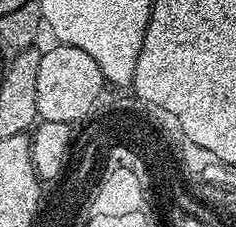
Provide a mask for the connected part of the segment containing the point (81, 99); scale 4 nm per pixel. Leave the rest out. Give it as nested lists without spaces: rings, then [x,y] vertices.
[[[53,43],[49,50],[44,50],[39,59],[39,75],[35,75],[35,107],[41,121],[67,123],[76,126],[97,105],[101,97],[101,88],[107,82],[99,63],[82,51],[80,47],[71,47]]]

